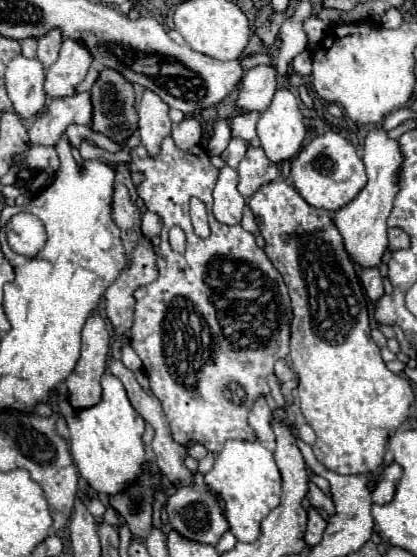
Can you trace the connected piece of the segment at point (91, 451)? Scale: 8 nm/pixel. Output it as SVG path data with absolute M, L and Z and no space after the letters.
M109 372L103 374L101 386L103 386L101 400L93 408L83 408L83 410L71 408L67 392L61 390L55 390L57 406L69 426L69 434L71 434L69 446L71 446L73 460L79 468L79 474L87 480L87 484L95 492L117 494L119 490L123 490L125 486L129 486L133 480L141 476L141 466L145 462L145 452L141 442L145 420L131 406L127 392L121 380L117 380L117 376Z

